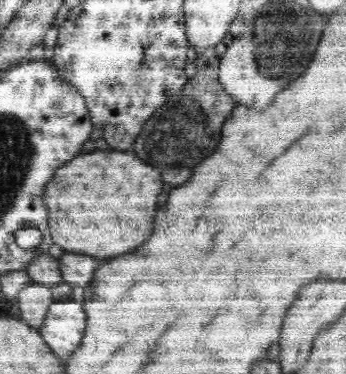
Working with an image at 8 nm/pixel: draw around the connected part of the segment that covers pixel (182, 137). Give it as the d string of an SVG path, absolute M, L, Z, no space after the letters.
M216 47L197 53L196 73L187 80L179 93L163 103L147 120L143 132L136 136L138 139L131 148L136 156L140 156L140 160L148 160L148 164L164 168L194 168L216 150L220 142L220 128L236 106L218 80L220 59Z

